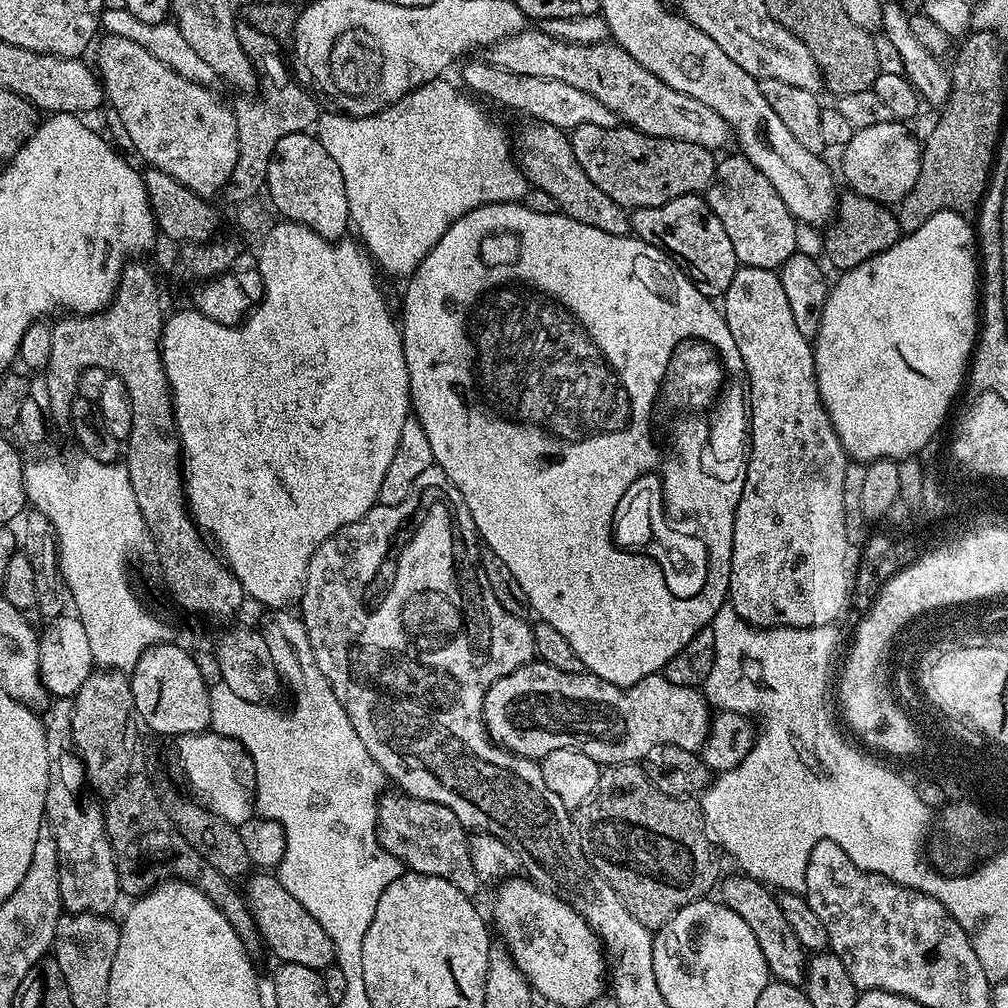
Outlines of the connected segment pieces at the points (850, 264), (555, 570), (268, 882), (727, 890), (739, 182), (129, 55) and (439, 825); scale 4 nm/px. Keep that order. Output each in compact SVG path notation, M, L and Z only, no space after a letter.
M848 190L837 199L835 217L826 228L824 236L824 256L836 267L847 270L874 258L882 250L890 250L900 241L900 217L889 205L880 204L865 196Z
M522 202L487 204L481 208L470 210L465 216L458 218L458 222L450 225L442 234L442 238L438 238L438 242L430 250L430 254L426 254L426 258L422 258L422 262L412 271L412 275L407 277L406 284L408 284L408 289L404 292L404 309L401 310L400 316L398 312L398 323L400 325L401 342L404 347L406 370L410 378L410 408L426 434L426 442L430 442L430 450L432 451L435 467L437 469L440 467L444 471L445 478L452 483L451 487L462 494L462 498L472 515L472 521L479 539L483 541L487 548L498 554L502 561L506 562L507 568L518 578L518 583L522 586L523 593L526 594L529 609L533 613L536 611L540 615L537 617L543 623L554 626L554 630L560 631L566 637L566 642L570 642L571 648L578 653L578 658L582 658L587 671L619 688L628 688L642 678L663 673L666 662L670 662L670 658L674 658L674 654L678 654L678 650L682 650L682 646L686 646L686 642L690 642L690 638L694 638L694 634L698 634L703 628L709 627L714 614L718 614L718 610L725 607L728 600L732 546L722 546L720 542L714 544L714 546L705 546L705 548L712 548L712 569L708 572L708 577L695 590L689 591L685 600L676 600L673 596L668 596L668 592L664 588L664 580L660 580L660 572L656 572L654 562L643 560L641 555L636 557L626 556L622 554L622 550L618 550L618 546L612 541L612 536L608 532L608 520L612 520L613 508L620 498L620 492L624 492L624 488L628 487L628 480L632 480L632 476L636 476L636 472L642 471L650 459L650 446L646 442L646 414L648 413L649 402L654 399L656 380L660 380L660 372L664 372L664 360L668 360L668 352L672 352L672 344L676 344L676 340L680 340L680 336L708 336L708 340L728 340L730 326L726 326L723 311L717 305L715 308L712 305L715 303L709 297L703 296L694 286L694 282L690 282L687 274L678 265L673 264L662 250L642 242L631 234L611 236L606 234L606 230L594 230L594 226L586 226L586 222L574 222L574 218L565 216L559 211L551 212L550 214L538 214L534 210L527 208Z
M252 874L247 877L246 883L248 885L243 885L242 895L248 902L248 909L254 918L256 929L260 931L263 947L265 949L269 948L277 956L277 961L285 964L301 964L317 970L331 967L336 959L336 951L326 934L326 930L322 930L322 926L318 926L318 922L311 916L310 910L306 910L306 906L302 906L302 902L298 902L298 898L293 898L290 895L290 890L286 890L286 886L282 886L282 882L275 875L256 875L260 876Z
M743 874L728 876L719 881L718 893L719 899L750 930L754 930L754 938L758 938L758 946L762 949L762 956L766 958L766 966L769 973L775 979L786 982L787 984L803 985L806 975L806 950L802 942L798 942L798 934L790 930L790 922L786 922L786 914L782 914L782 903L779 899L775 900L773 889L766 884L760 884L757 880Z
M742 154L728 156L716 165L716 179L708 187L706 199L710 210L718 214L718 222L734 245L737 265L745 268L779 270L796 251L797 220L790 214L786 202L770 186L770 178L762 174Z
M99 37L95 45L98 75L107 103L112 103L124 132L147 167L170 174L182 186L205 198L223 193L238 162L236 115L211 88L186 82L170 66L158 62L154 54L142 50L126 38Z
M403 794L388 795L379 797L376 809L376 836L380 847L398 857L407 871L446 878L446 882L458 886L462 894L475 897L482 881L474 870L474 862L470 862L469 833L460 819L438 802L415 800Z

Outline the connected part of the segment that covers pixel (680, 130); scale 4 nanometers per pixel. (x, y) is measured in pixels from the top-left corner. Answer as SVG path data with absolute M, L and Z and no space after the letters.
M528 26L518 34L507 36L505 40L499 40L498 43L487 49L487 63L514 74L526 74L530 78L550 78L558 82L566 82L566 86L578 86L578 90L586 90L586 94L598 98L598 102L602 102L602 106L615 112L625 125L637 128L640 132L645 132L647 136L694 142L698 146L713 150L719 150L727 140L730 140L730 129L727 122L718 114L714 114L714 110L710 110L710 106L698 102L698 98L690 98L690 94L682 94L678 90L666 86L666 82L662 82L662 78L650 74L650 70L646 70L641 64L634 62L634 58L630 58L630 54L626 54L626 50L622 50L615 42L567 44L566 41L558 40L550 35L547 30L540 29L539 32L536 28L539 27Z

